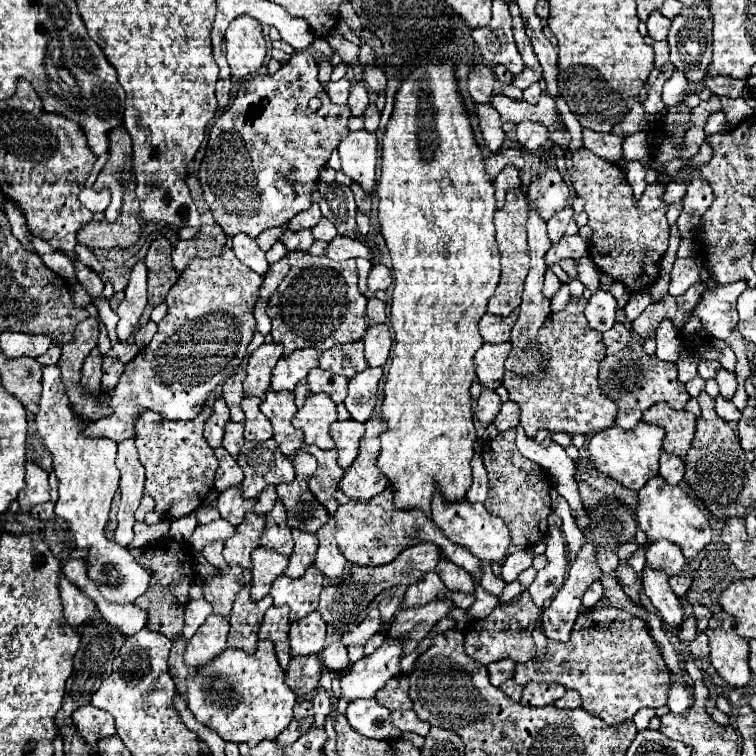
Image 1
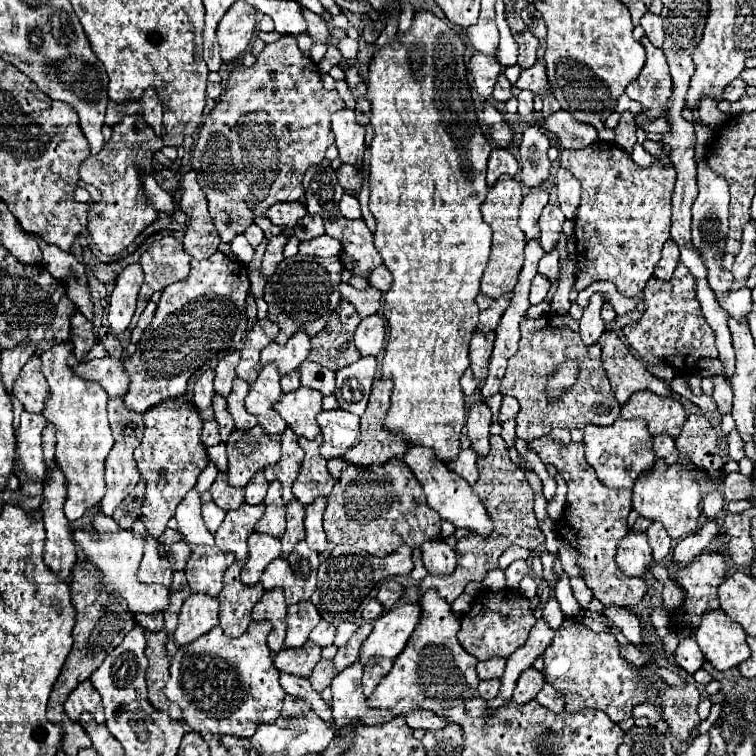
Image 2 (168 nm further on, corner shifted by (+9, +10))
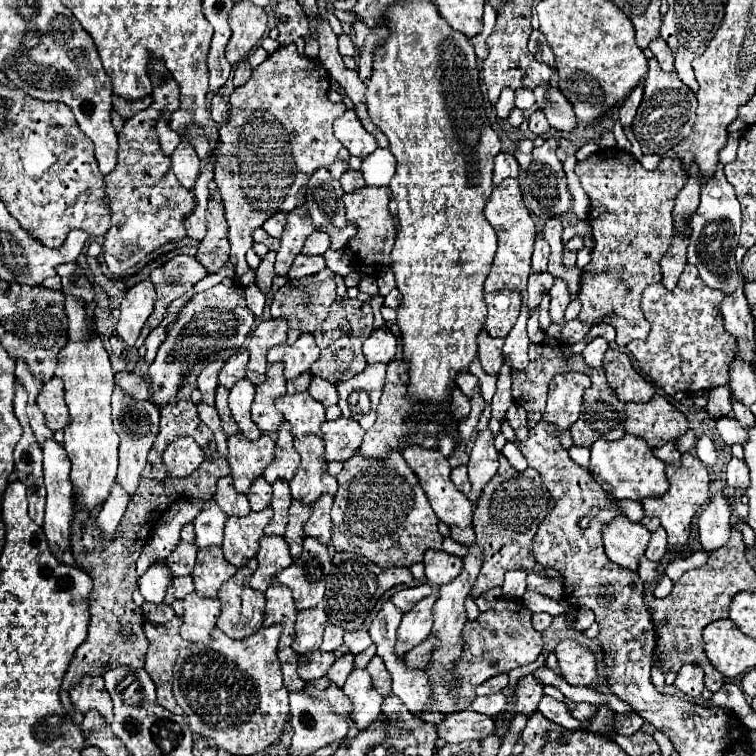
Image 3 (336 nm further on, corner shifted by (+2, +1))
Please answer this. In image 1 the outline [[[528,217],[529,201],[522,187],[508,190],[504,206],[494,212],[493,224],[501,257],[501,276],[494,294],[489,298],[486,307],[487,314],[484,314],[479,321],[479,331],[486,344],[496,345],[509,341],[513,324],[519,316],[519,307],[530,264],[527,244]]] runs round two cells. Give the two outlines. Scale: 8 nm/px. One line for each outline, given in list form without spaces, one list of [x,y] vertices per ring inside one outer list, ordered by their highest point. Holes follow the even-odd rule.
[[[512,188],[505,195],[504,206],[496,209],[493,217],[495,238],[501,257],[501,276],[499,284],[489,298],[486,311],[495,316],[506,317],[519,309],[524,284],[529,271],[530,255],[527,244],[527,223],[529,217],[529,201],[526,191],[522,188]]]
[[[514,309],[509,316],[500,317],[495,314],[484,314],[479,321],[479,331],[486,344],[502,344],[509,341],[513,324],[519,316],[519,309]]]

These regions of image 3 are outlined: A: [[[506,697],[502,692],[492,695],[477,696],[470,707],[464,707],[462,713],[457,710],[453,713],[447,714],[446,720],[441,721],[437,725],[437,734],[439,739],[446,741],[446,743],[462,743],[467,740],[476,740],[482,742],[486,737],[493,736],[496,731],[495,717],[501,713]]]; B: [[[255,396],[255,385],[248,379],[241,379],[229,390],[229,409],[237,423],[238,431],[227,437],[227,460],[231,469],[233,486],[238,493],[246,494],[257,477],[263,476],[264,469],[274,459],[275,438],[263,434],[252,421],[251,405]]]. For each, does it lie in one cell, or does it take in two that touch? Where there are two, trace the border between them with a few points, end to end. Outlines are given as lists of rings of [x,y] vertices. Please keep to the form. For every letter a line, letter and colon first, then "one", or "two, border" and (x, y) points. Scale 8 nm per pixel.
A: two, border (470, 706), (476, 712), (494, 718)
B: two, border (238, 430), (250, 440), (254, 440), (263, 434)

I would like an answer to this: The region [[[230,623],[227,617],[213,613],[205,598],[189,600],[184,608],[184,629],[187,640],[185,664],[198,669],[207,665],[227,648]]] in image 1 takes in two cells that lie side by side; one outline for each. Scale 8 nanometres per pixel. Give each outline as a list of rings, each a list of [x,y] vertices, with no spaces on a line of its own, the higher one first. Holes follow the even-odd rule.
[[[205,598],[188,601],[184,608],[184,629],[182,629],[182,635],[187,641],[194,636],[210,613],[213,613],[213,608]]]
[[[210,613],[189,641],[184,652],[185,664],[198,669],[207,665],[227,648],[230,623],[227,617]]]

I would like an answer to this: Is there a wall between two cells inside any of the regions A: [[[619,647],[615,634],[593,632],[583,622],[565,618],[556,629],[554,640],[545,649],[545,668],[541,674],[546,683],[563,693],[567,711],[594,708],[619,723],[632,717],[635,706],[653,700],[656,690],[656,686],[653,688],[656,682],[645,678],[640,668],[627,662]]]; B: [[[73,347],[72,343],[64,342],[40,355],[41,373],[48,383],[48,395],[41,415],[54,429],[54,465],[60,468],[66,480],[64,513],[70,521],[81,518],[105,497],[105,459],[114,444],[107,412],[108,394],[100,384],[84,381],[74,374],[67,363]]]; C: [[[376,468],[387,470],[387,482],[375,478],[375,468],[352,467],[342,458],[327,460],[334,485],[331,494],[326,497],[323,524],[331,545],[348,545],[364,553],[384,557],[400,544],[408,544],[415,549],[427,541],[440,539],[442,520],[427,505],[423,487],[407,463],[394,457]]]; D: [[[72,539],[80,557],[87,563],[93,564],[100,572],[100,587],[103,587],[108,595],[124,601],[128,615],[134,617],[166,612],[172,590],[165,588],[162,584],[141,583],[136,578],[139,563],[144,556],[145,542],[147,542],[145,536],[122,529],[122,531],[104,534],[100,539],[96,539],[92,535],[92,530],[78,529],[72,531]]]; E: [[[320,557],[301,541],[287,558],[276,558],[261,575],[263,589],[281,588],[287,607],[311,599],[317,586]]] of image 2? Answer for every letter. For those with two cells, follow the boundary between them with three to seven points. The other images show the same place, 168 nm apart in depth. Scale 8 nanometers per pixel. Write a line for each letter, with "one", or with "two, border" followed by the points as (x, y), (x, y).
A: one
B: one
C: one
D: one
E: one

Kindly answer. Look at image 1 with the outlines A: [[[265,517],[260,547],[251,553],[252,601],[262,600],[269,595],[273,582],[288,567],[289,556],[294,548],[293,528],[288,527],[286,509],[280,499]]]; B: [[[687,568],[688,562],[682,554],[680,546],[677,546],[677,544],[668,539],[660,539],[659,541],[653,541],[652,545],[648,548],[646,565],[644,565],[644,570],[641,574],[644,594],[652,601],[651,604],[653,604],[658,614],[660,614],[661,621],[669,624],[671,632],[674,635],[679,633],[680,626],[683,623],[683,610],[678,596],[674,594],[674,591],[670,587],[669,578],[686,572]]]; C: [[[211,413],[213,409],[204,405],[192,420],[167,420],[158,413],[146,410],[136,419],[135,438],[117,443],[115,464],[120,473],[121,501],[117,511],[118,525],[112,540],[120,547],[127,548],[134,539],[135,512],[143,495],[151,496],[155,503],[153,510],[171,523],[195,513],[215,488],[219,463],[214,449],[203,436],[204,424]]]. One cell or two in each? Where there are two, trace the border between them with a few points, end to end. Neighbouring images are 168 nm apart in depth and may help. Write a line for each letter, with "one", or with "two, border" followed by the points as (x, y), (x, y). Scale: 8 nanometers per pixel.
A: two, border (260, 547), (263, 546), (278, 551), (288, 557)
B: two, border (646, 565), (662, 570), (671, 576)
C: two, border (134, 439), (138, 458), (144, 469), (143, 494)

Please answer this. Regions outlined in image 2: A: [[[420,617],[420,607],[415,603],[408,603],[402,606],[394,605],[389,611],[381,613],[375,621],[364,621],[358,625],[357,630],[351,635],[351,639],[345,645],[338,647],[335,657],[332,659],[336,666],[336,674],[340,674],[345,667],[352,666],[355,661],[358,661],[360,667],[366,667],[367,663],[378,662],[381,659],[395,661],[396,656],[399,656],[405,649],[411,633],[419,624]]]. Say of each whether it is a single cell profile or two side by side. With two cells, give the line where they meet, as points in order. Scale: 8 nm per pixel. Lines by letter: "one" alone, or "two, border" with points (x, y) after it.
A: two, border (372, 622), (371, 631), (358, 649), (358, 660)

